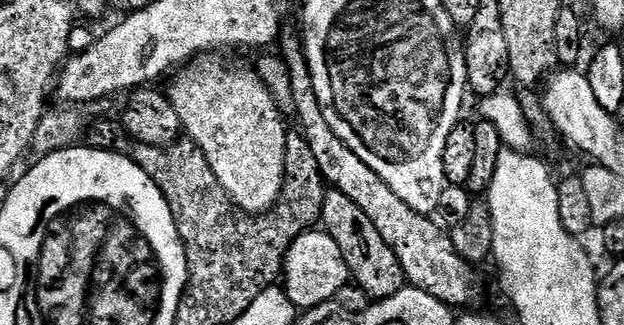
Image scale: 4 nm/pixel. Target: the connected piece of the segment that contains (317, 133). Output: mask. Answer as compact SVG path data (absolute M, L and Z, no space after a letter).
M288 28L281 29L278 39L279 57L290 72L290 92L292 93L291 109L296 109L296 118L300 121L300 130L304 133L303 141L310 148L316 166L320 170L320 177L331 189L342 192L370 216L370 224L378 228L382 240L394 248L394 256L398 256L398 264L402 264L407 285L422 288L422 292L430 292L430 296L438 296L448 306L453 308L468 308L471 302L480 298L480 290L476 287L476 274L473 263L466 262L454 248L451 237L429 215L414 212L410 204L402 200L326 124L326 116L322 116L322 108L318 104L318 96L314 92L314 80L310 76L308 60L304 57L304 39Z

